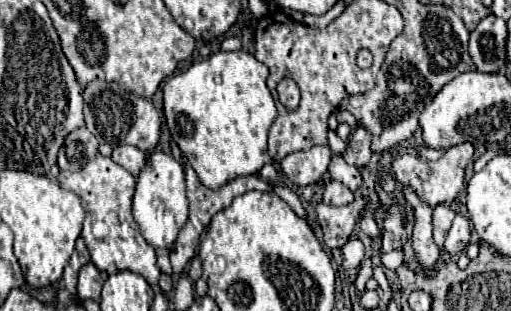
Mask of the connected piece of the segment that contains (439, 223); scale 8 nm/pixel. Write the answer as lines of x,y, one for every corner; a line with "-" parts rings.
437,205
433,213
433,239
439,247
443,247
443,241
447,237
447,231
451,227
451,221
455,217
455,211
449,205

